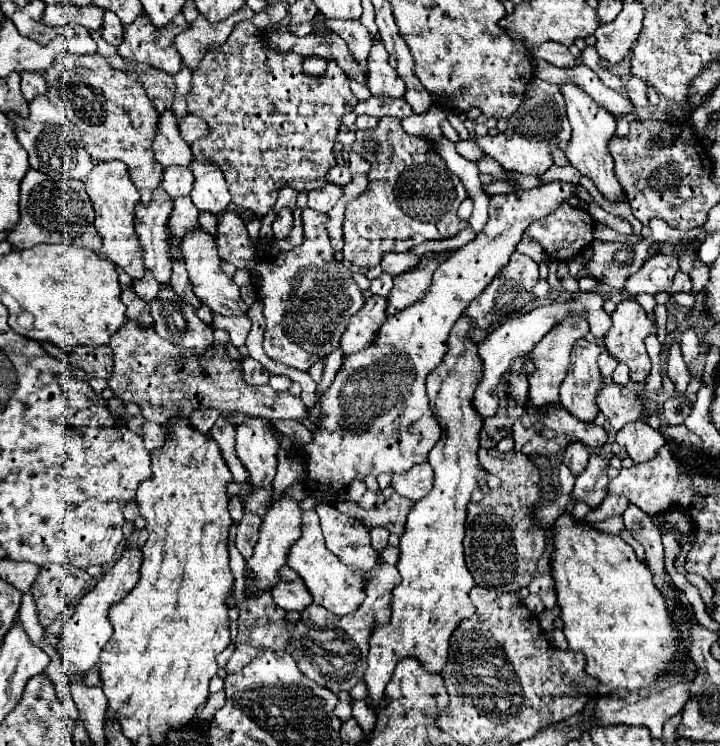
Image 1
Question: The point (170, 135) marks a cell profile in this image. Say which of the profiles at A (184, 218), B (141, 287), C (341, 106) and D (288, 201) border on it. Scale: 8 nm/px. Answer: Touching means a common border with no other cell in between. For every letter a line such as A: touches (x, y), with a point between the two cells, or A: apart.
A: apart
B: apart
C: touches (192, 151)
D: apart

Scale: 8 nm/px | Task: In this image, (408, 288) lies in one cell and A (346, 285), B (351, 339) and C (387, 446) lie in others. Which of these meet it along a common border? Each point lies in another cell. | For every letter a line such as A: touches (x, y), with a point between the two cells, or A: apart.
A: apart
B: touches (385, 307)
C: touches (423, 294)

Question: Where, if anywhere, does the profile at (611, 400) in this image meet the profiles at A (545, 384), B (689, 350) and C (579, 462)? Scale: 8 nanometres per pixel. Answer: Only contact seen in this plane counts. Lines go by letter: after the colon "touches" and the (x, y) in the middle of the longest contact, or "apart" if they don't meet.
A: apart
B: apart
C: apart

